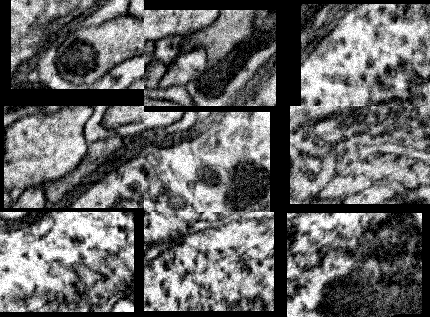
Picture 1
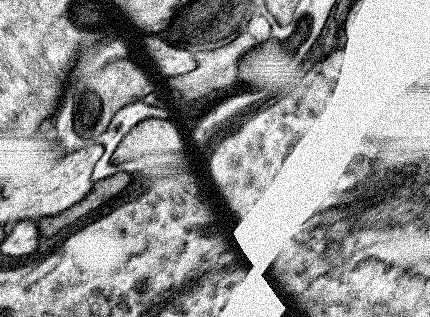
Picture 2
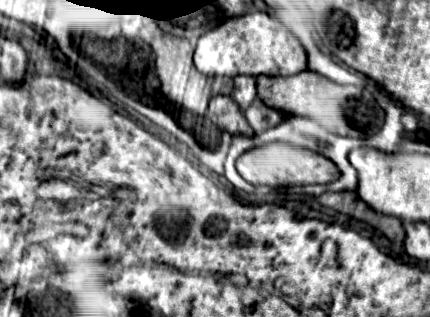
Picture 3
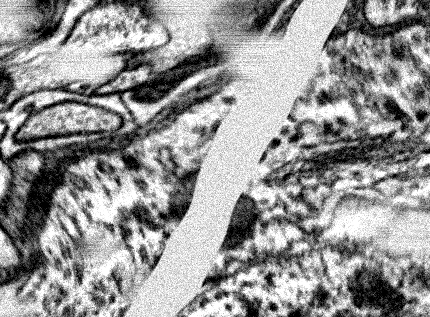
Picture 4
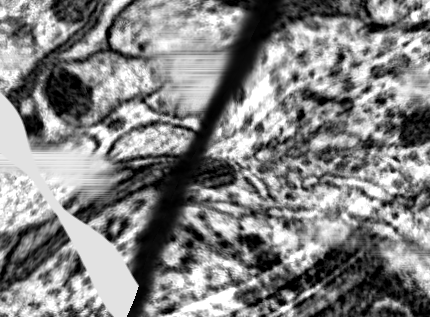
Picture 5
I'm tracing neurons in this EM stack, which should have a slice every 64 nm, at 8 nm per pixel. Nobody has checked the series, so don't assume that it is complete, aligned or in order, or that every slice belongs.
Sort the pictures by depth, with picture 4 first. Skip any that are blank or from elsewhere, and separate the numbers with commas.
4, 2, 1, 5, 3

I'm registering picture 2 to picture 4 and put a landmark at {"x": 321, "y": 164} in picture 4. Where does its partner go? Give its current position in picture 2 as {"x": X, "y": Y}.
{"x": 355, "y": 212}

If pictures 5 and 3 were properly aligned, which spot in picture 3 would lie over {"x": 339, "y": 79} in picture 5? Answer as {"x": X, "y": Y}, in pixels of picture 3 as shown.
{"x": 49, "y": 141}

